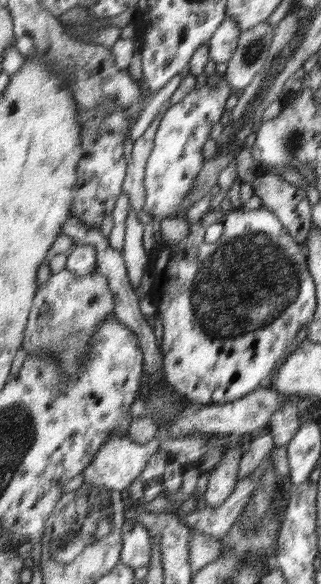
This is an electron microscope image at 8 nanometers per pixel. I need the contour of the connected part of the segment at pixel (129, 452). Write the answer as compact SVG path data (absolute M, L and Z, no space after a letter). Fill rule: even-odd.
M116 433L98 448L97 454L89 462L89 466L81 472L84 477L83 482L91 486L100 486L110 489L111 491L123 491L134 480L140 477L150 457L157 452L159 440L154 436L145 445L138 445L126 434Z

